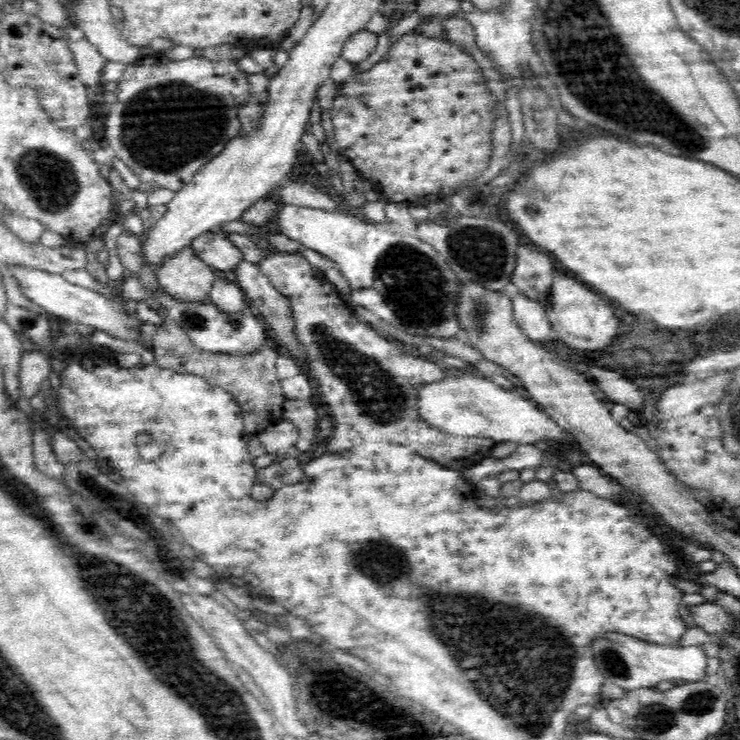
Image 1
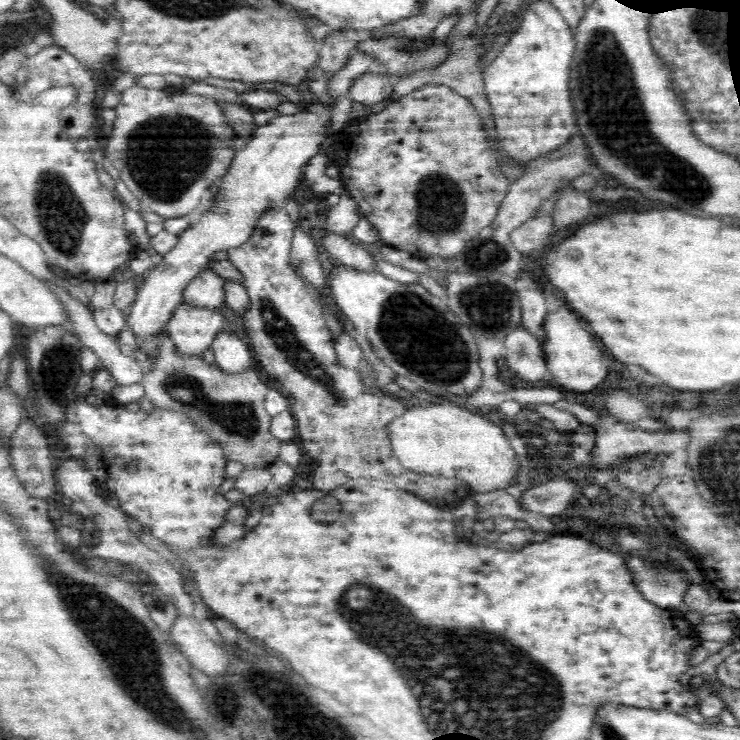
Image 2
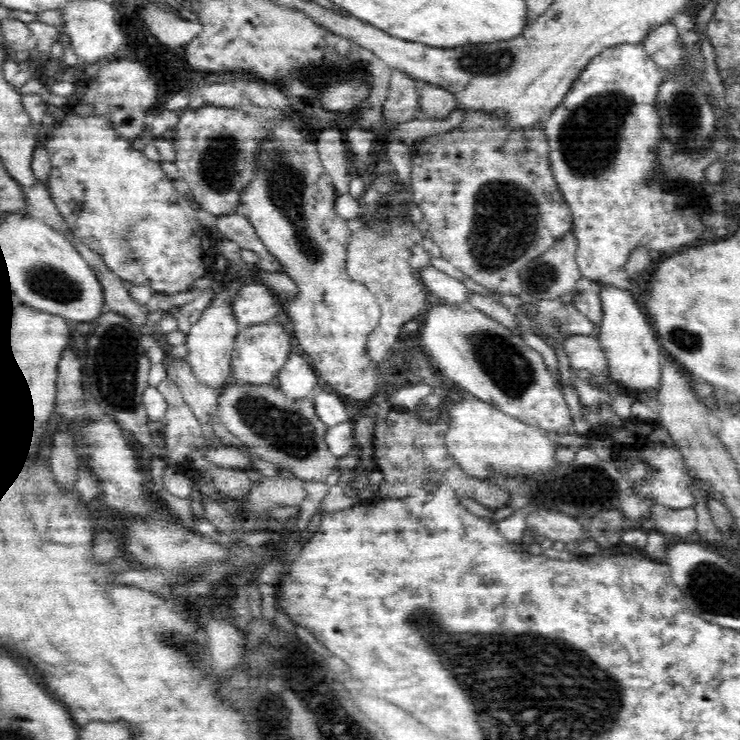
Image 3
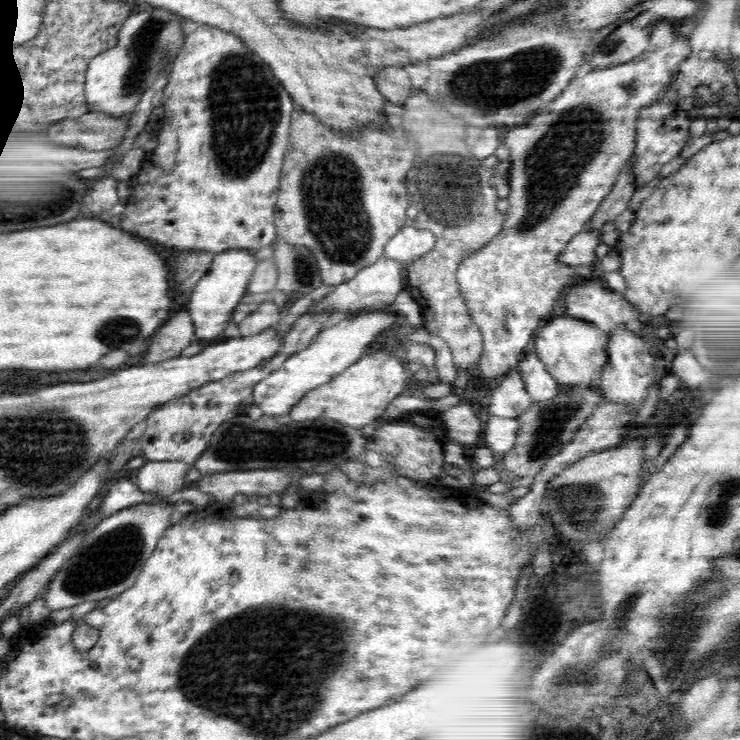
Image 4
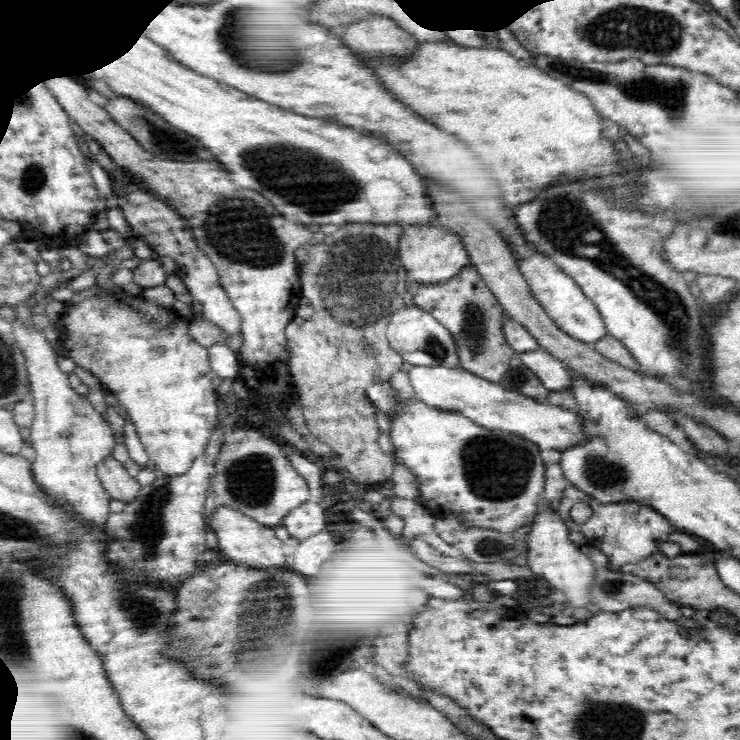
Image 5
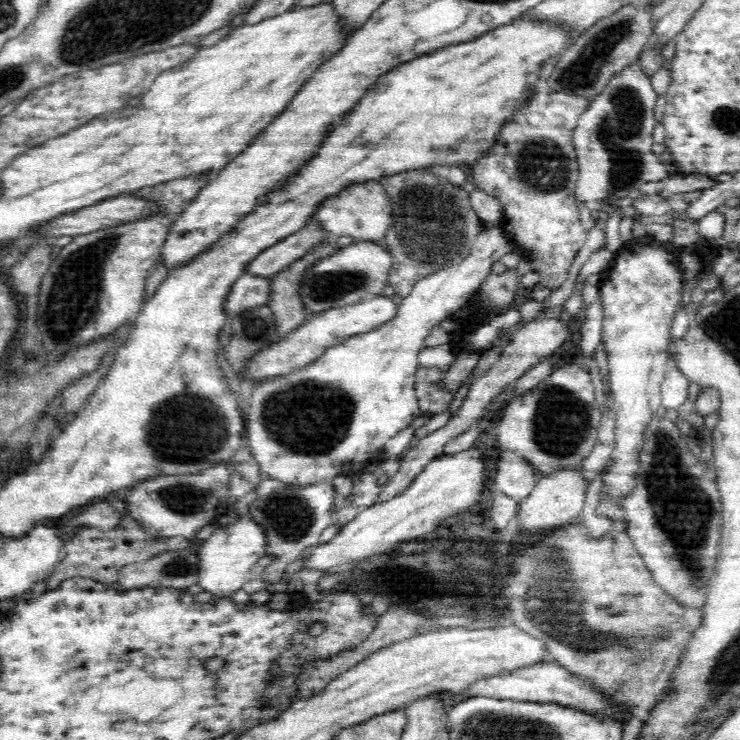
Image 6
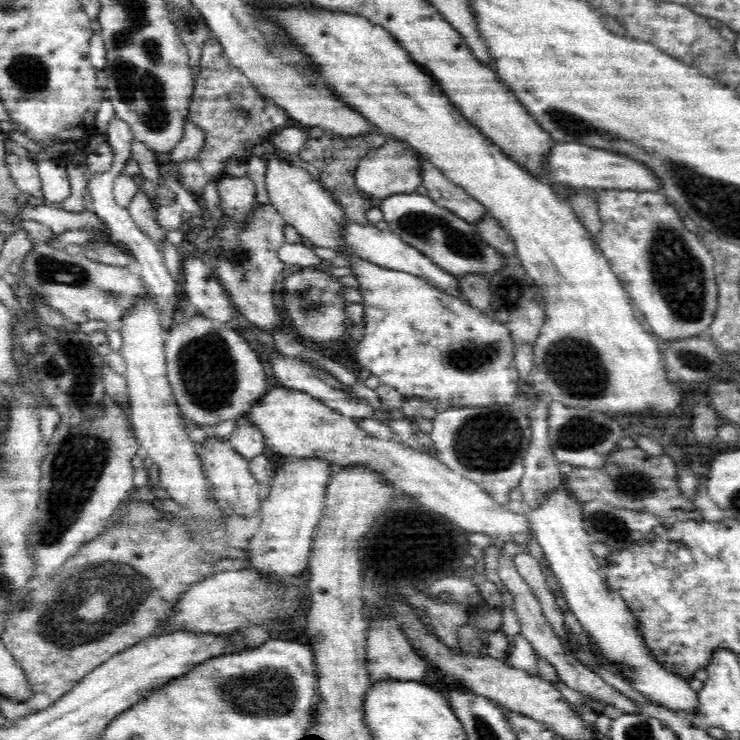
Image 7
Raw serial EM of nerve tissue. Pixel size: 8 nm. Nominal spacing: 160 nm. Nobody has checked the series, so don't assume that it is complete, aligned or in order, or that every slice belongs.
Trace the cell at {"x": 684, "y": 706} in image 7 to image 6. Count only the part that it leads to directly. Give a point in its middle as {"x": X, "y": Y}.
{"x": 225, "y": 558}

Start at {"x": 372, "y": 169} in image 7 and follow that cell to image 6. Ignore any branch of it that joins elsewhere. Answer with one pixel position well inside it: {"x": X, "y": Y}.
{"x": 360, "y": 212}

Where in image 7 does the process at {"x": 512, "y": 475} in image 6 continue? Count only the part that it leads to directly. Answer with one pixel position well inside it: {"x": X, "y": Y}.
{"x": 246, "y": 438}

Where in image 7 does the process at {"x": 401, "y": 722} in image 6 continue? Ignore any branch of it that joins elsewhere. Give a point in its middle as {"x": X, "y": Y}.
{"x": 389, "y": 656}

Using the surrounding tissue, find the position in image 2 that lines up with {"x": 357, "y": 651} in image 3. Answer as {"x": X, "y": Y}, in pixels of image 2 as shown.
{"x": 303, "y": 649}

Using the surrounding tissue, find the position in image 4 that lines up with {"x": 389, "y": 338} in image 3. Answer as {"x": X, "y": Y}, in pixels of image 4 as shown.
{"x": 442, "y": 312}

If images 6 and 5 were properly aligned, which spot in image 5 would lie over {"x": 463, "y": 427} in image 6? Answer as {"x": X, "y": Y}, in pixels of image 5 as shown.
{"x": 346, "y": 497}

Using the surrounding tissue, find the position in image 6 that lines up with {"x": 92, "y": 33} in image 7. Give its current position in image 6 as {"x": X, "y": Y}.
{"x": 667, "y": 108}

